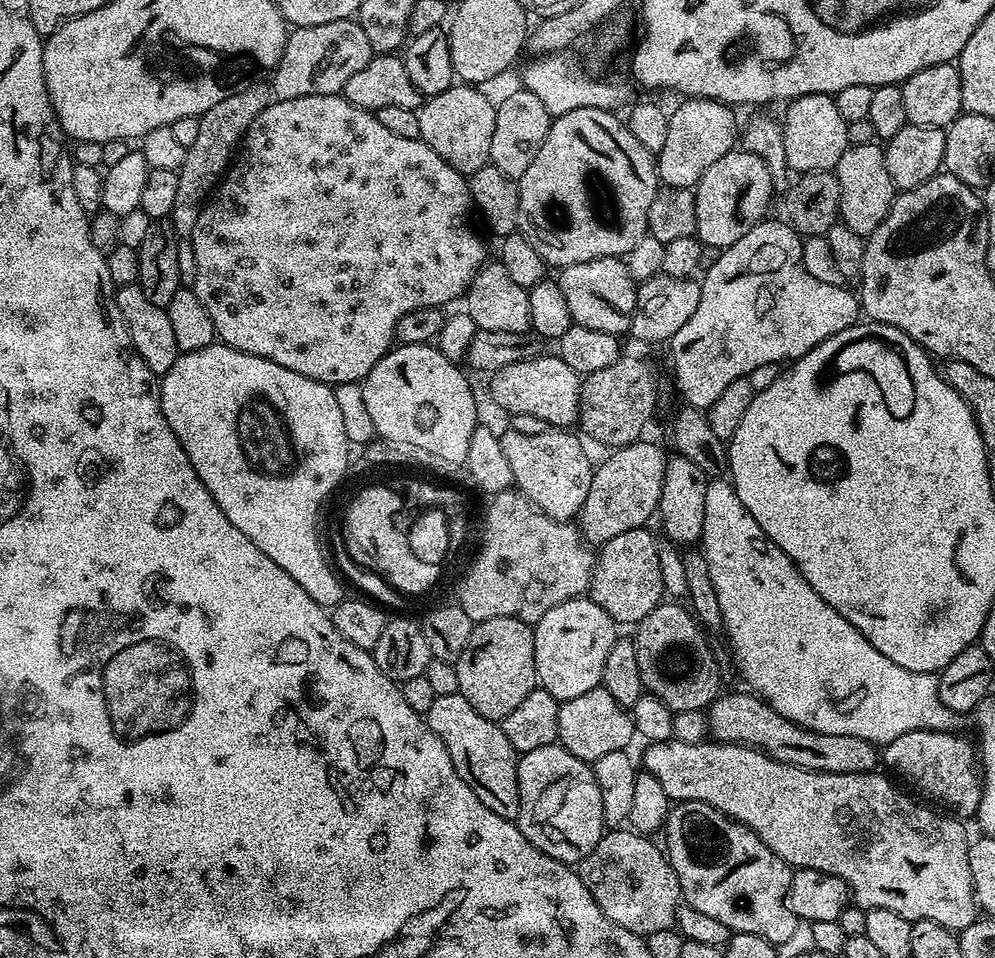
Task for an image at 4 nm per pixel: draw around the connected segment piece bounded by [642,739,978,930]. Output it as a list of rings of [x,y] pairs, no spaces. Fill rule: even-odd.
[[[658,740],[647,745],[644,752],[643,771],[654,774],[658,778],[658,783],[662,785],[662,790],[666,790],[669,801],[679,802],[689,800],[690,802],[706,802],[706,806],[714,806],[722,814],[726,814],[732,820],[745,824],[778,858],[782,858],[787,864],[791,864],[793,869],[809,868],[830,874],[834,878],[842,878],[850,889],[850,896],[859,907],[867,910],[877,908],[878,910],[894,910],[894,914],[902,914],[902,918],[910,921],[929,920],[938,922],[938,926],[946,926],[953,930],[959,930],[970,926],[978,919],[978,909],[976,907],[976,897],[972,891],[972,878],[970,876],[970,854],[968,846],[970,835],[959,824],[957,817],[943,816],[940,812],[935,812],[927,803],[919,804],[916,800],[911,800],[904,792],[899,792],[886,777],[880,776],[879,771],[863,772],[862,774],[826,774],[825,772],[815,772],[806,770],[798,766],[790,766],[786,762],[778,762],[770,758],[766,753],[758,751],[757,748],[747,748],[745,744],[722,744],[719,742],[701,742],[691,744],[690,742],[678,742],[677,740]]]

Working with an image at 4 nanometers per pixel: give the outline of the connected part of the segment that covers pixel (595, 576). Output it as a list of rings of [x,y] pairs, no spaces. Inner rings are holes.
[[[647,527],[626,530],[626,534],[618,534],[618,538],[599,545],[594,556],[587,595],[620,626],[639,624],[666,596],[659,569],[658,542],[648,531]]]

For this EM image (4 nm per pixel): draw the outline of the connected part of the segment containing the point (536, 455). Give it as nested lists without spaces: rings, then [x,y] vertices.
[[[508,430],[500,436],[502,450],[510,461],[510,470],[515,487],[539,510],[555,520],[575,521],[586,502],[590,490],[590,478],[594,471],[593,461],[588,461],[588,452],[580,445],[581,437],[572,430],[549,430],[542,434],[518,434]]]

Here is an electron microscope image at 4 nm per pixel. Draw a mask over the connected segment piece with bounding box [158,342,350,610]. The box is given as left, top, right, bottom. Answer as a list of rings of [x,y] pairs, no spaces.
[[[214,342],[202,350],[181,352],[174,366],[170,366],[170,370],[159,381],[158,395],[160,409],[170,430],[174,430],[178,442],[190,458],[190,466],[194,466],[198,478],[202,478],[202,486],[210,490],[214,502],[218,502],[226,518],[230,518],[230,522],[234,522],[234,526],[238,526],[238,530],[242,530],[242,534],[246,534],[246,538],[250,538],[250,542],[254,542],[254,546],[258,546],[258,550],[262,550],[262,554],[266,554],[270,562],[282,566],[282,570],[286,570],[286,574],[290,574],[290,578],[294,578],[294,582],[298,582],[298,586],[302,586],[302,590],[306,590],[306,594],[310,594],[310,598],[314,598],[314,602],[318,602],[321,608],[325,610],[335,608],[336,603],[345,599],[346,592],[340,585],[339,578],[332,573],[331,566],[324,561],[324,552],[320,549],[319,538],[316,537],[316,519],[320,516],[320,507],[348,472],[350,445],[346,438],[346,426],[342,426],[342,413],[338,407],[335,387],[318,382],[314,378],[306,378],[306,374],[294,374],[294,370],[278,366],[278,362],[270,362],[266,358],[258,358],[254,354],[229,348],[227,344]]]

